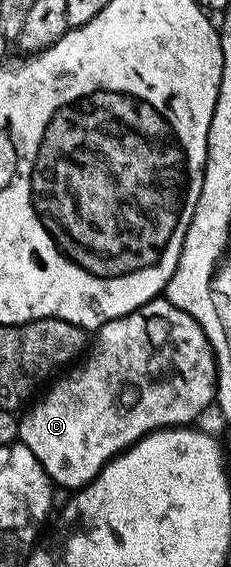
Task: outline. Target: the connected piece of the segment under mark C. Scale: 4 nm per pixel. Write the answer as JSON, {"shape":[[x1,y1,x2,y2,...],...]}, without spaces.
{"shape":[[166,296,157,297,152,302,147,302,141,308,137,308,120,318,109,320,105,325,100,326,93,338,93,348,88,349,82,361,72,365,66,371,66,374,67,378,56,377,46,387,46,390,48,389,47,395,32,408,31,418,20,417,18,419,17,438,18,441,24,442,27,445,29,452,33,452,33,456,37,456,37,460,43,465,49,477,51,477,52,483,56,487,64,486,67,492,74,492,80,490,82,486,89,485,106,468,112,458,122,454,134,442,141,441,144,436,153,433,154,430,166,430,168,426,191,426,194,423,194,418,201,417,203,409,215,402,215,396,211,393,211,387,213,387,211,356,208,354,207,344,203,340,203,335,199,332,199,326,195,326,195,320,192,317,188,317,187,313,181,313,181,308,169,304]]}

